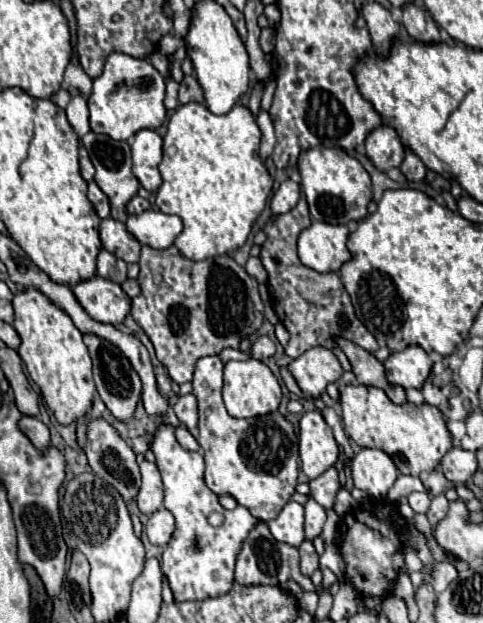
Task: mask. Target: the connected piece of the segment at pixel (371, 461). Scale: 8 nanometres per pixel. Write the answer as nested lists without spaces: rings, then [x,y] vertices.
[[[362,448],[352,460],[352,482],[374,500],[384,500],[398,478],[392,458],[376,448]]]

